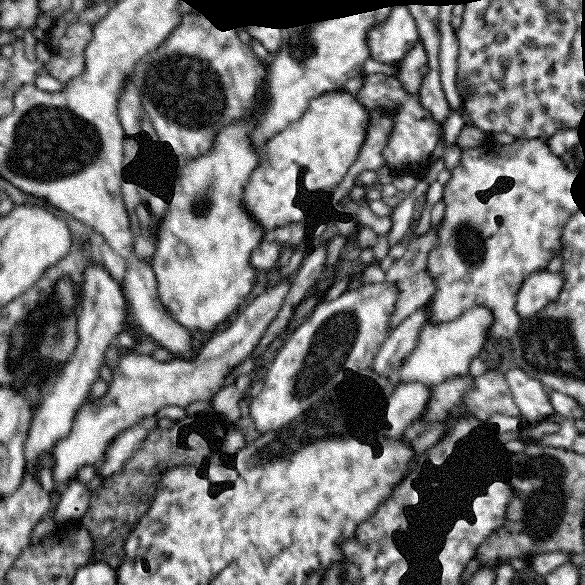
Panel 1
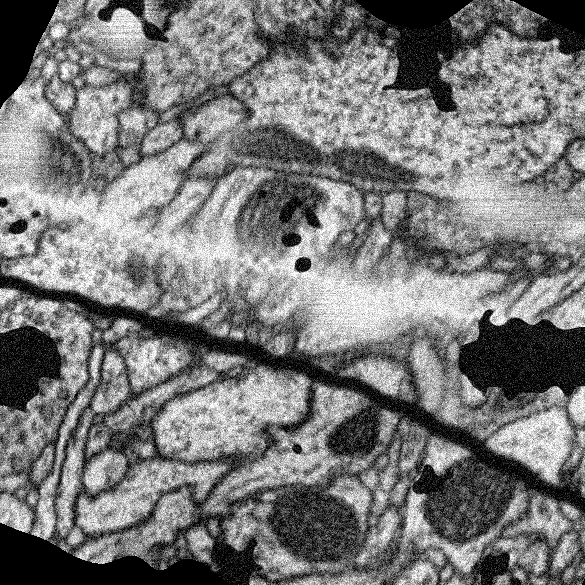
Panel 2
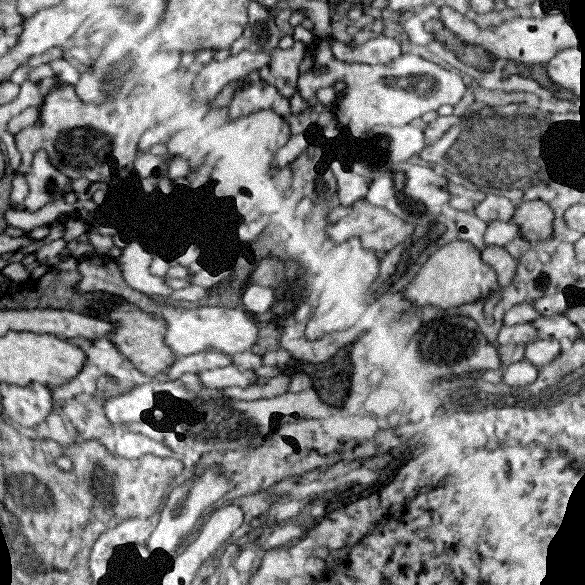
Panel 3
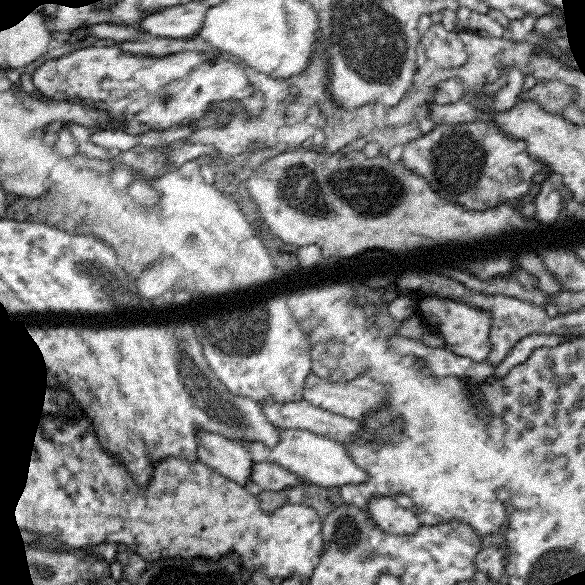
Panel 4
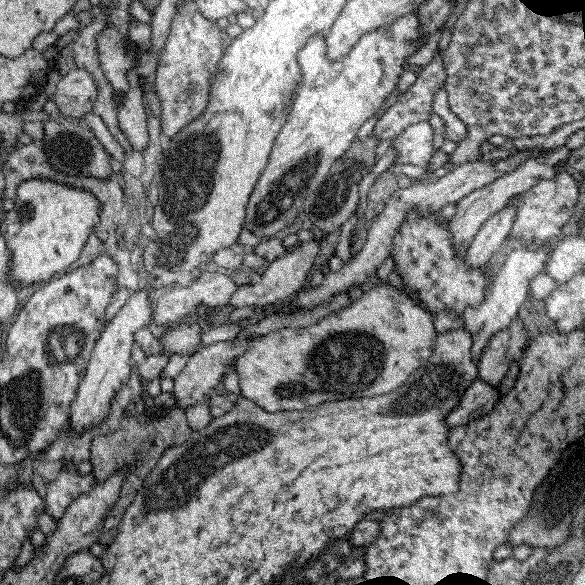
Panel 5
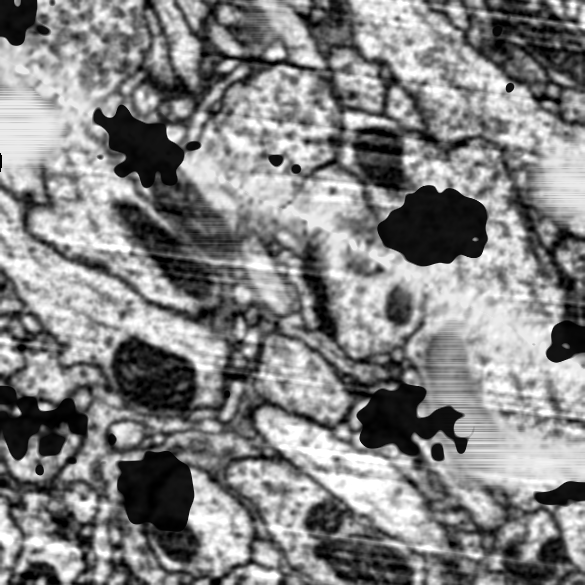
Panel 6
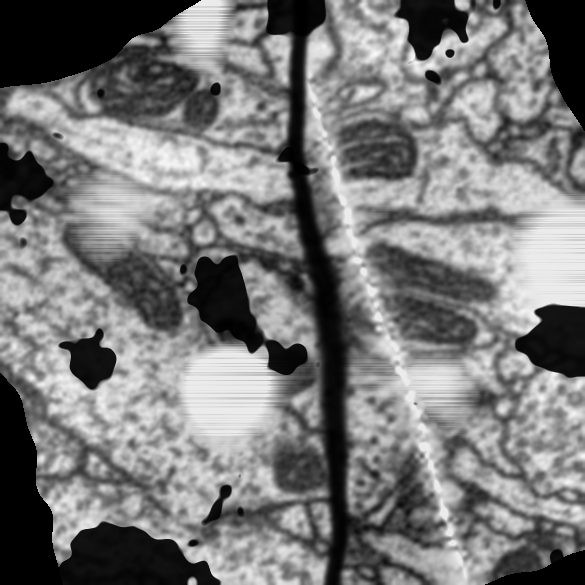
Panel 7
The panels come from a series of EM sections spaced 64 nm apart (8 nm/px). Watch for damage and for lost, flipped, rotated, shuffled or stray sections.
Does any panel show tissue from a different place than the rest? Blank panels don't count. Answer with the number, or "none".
3

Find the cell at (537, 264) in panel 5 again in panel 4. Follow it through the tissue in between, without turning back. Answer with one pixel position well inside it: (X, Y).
(319, 461)

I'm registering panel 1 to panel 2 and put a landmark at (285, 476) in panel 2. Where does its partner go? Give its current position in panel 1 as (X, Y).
(234, 128)

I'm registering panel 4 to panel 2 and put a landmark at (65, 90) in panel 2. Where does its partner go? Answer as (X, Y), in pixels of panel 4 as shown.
(286, 582)

